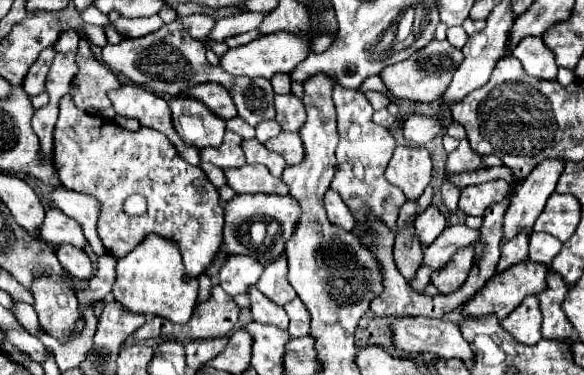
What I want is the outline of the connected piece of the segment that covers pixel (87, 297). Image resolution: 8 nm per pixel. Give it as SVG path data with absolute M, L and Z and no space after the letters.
M104 254L98 258L98 264L92 280L88 282L88 288L76 292L80 294L80 304L94 304L98 300L104 300L106 294L110 294L116 278L114 268L116 268L116 258L112 258L110 254Z

